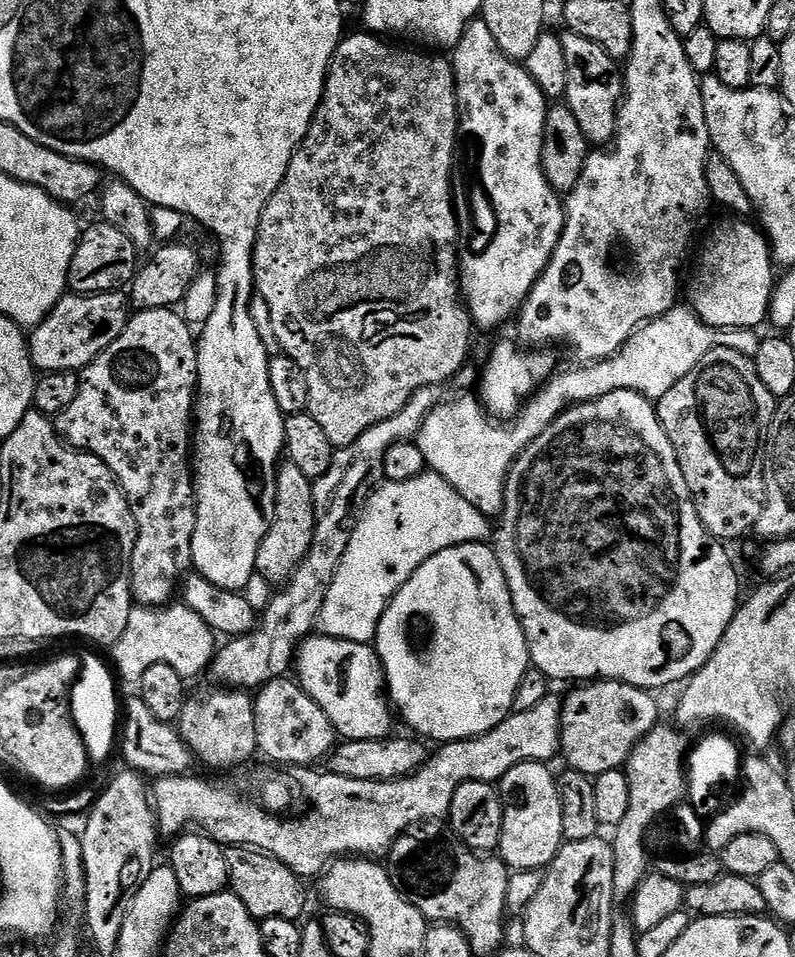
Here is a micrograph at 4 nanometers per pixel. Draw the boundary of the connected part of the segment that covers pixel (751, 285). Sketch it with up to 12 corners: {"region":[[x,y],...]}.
{"region":[[728,218],[700,252],[687,307],[717,330],[759,329],[770,245]]}

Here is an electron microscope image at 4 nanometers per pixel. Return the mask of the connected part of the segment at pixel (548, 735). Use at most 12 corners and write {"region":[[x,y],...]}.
{"region":[[561,697],[441,743],[404,780],[293,767],[297,820],[162,776],[161,837],[193,828],[301,878],[380,858],[468,780],[560,752]]}

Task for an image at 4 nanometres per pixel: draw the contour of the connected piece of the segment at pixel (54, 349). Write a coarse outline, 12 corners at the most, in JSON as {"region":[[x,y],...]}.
{"region":[[123,291],[65,294],[31,329],[41,373],[79,373],[119,338]]}

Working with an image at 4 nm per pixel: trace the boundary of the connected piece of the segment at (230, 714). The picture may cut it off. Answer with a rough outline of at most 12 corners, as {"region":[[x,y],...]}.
{"region":[[204,692],[178,721],[208,768],[257,755],[253,697]]}

